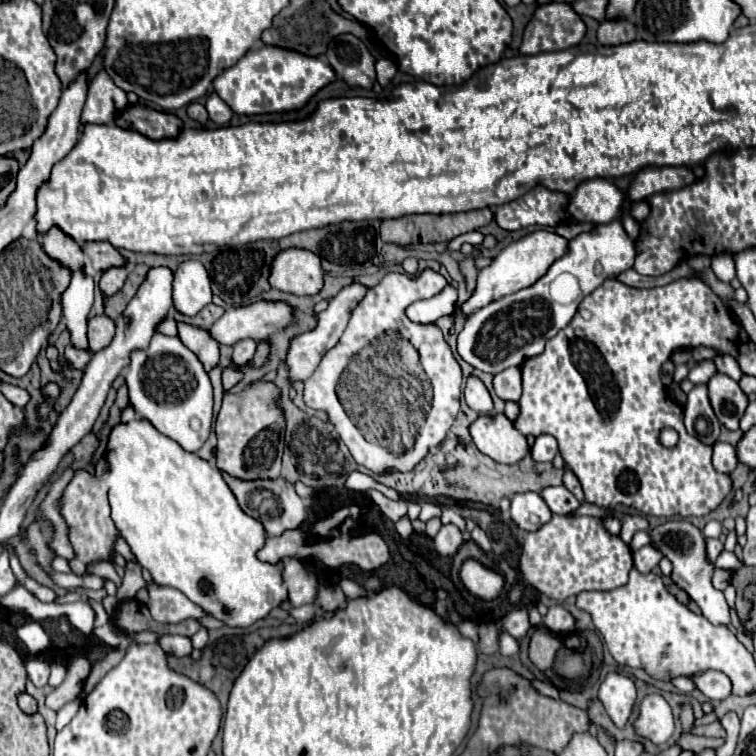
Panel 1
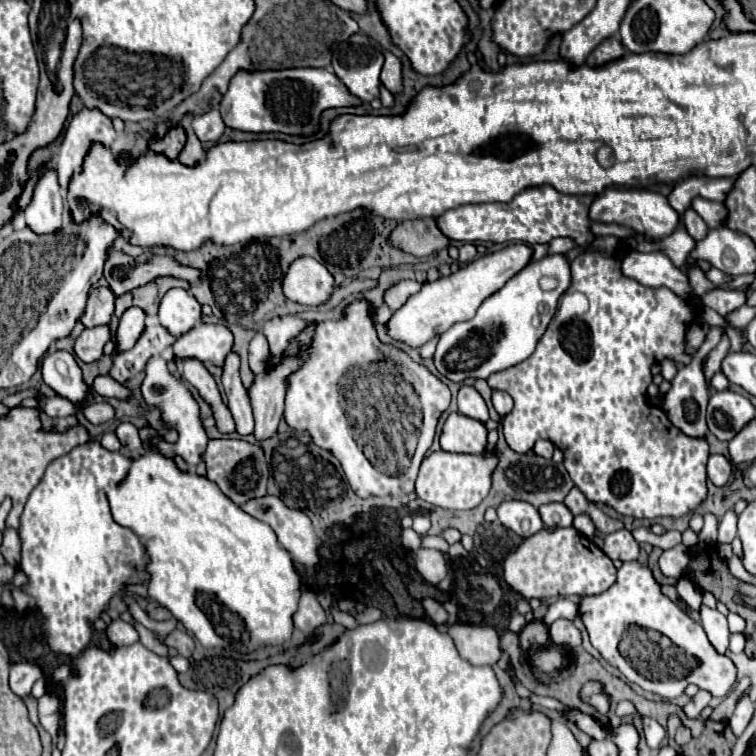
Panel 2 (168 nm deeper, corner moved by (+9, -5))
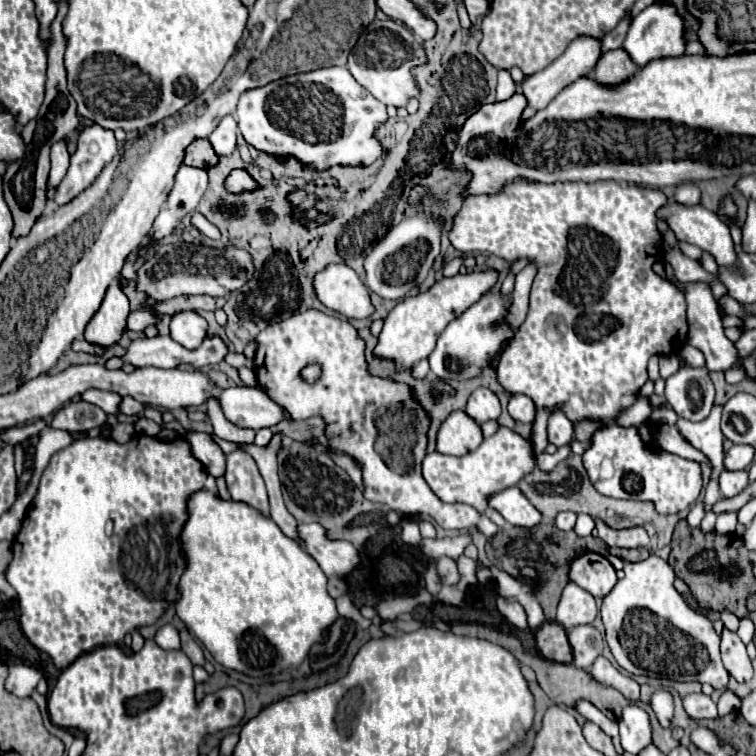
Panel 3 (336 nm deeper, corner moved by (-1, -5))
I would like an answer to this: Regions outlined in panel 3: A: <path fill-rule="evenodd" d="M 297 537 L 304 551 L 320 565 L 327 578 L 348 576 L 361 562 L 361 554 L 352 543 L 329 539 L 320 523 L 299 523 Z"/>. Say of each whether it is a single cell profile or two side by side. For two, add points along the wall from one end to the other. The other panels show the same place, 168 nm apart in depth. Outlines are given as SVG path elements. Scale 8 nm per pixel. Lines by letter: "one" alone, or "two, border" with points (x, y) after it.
A: one

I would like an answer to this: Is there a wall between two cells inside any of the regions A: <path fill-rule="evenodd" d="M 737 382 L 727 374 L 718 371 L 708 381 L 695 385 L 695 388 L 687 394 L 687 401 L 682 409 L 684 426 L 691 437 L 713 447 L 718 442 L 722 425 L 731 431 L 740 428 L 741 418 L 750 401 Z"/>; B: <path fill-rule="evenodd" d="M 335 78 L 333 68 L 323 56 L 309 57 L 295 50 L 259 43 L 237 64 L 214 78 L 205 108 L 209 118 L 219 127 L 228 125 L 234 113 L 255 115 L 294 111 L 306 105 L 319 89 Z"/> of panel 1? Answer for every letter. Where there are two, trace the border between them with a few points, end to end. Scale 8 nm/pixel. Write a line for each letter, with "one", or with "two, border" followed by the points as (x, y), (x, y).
A: two, border (705, 382), (710, 406), (722, 424)
B: two, border (212, 91), (223, 101), (234, 112)

